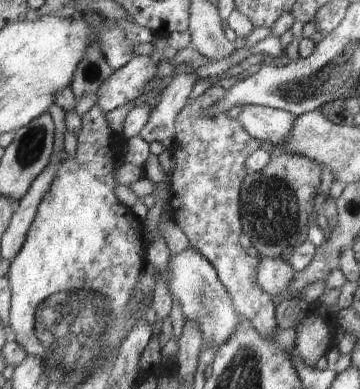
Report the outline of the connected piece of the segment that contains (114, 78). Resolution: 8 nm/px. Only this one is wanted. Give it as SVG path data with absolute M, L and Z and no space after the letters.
M158 36L152 41L152 53L134 55L126 65L114 70L98 91L96 104L100 105L100 109L107 113L140 97L146 85L156 77L167 46L167 36Z

